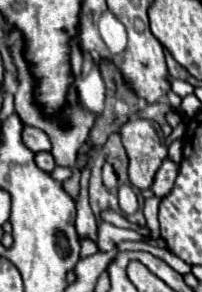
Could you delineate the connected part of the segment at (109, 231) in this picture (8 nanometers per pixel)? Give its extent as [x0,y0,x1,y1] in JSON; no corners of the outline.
[98,223,144,251]

